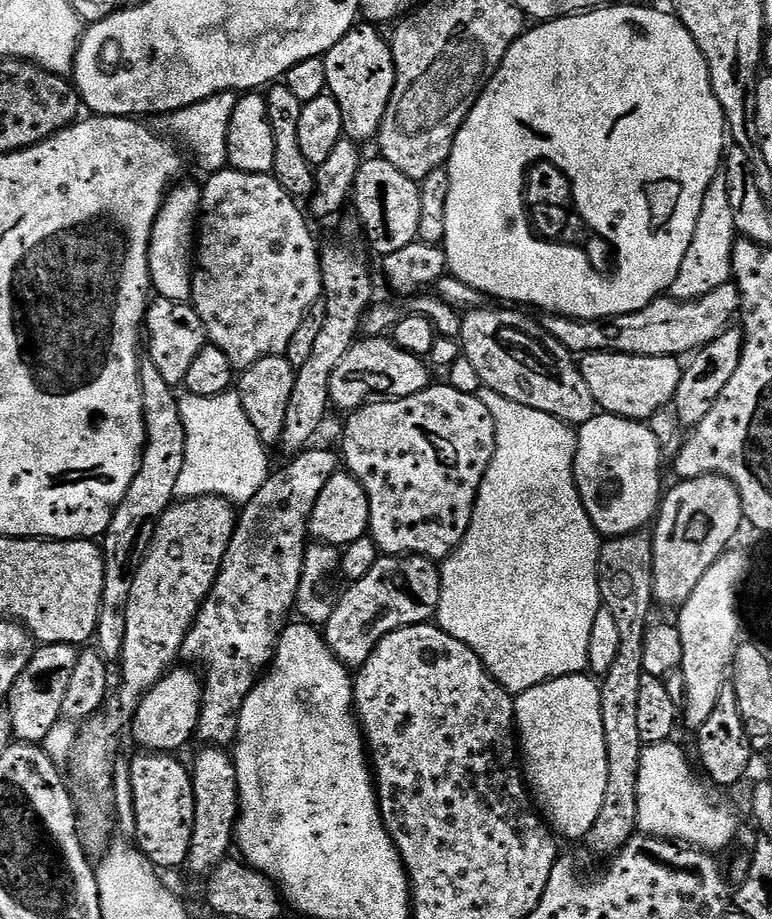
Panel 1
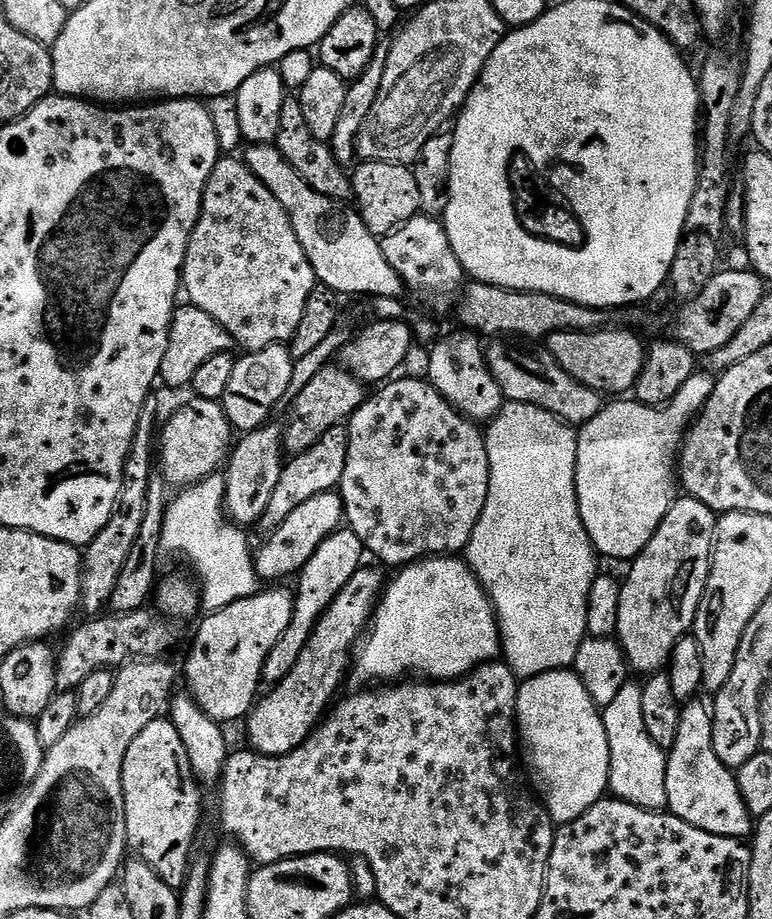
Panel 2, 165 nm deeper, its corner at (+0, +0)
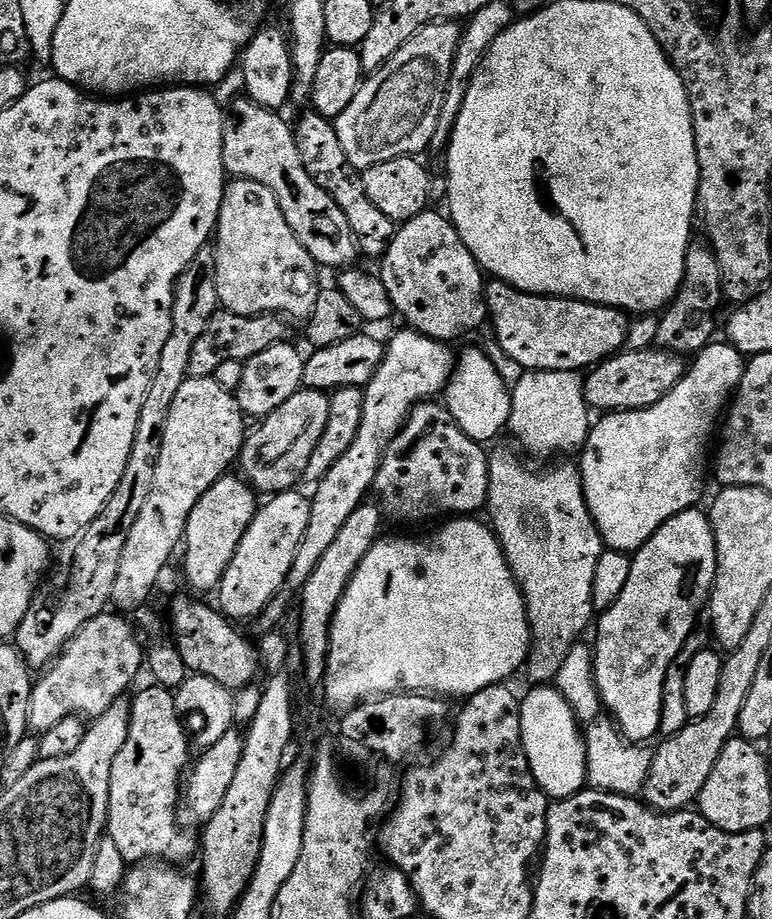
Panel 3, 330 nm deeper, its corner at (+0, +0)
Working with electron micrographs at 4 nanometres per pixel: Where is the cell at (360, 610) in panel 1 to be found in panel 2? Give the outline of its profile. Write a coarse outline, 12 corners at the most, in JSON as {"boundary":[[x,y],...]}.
{"boundary":[[357,570],[292,672],[246,717],[251,751],[303,747],[349,679],[386,587]]}

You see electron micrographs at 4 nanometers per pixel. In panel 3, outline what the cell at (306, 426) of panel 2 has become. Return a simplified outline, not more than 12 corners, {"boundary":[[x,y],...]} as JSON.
{"boundary":[[306,387],[247,433],[239,475],[260,494],[304,480],[332,401]]}

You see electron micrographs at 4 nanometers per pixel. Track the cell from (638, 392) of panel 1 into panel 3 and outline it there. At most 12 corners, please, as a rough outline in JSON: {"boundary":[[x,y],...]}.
{"boundary":[[486,288],[500,348],[530,372],[578,372],[625,347],[629,313]]}

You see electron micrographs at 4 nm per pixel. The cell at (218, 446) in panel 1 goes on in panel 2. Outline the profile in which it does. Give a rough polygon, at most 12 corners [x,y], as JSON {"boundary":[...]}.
{"boundary":[[225,477],[171,497],[161,553],[200,575],[205,613],[255,596],[254,548]]}

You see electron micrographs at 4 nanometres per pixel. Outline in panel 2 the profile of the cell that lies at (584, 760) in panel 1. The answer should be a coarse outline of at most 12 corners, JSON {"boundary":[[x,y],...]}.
{"boundary":[[575,671],[523,681],[516,726],[557,825],[609,791],[601,709]]}

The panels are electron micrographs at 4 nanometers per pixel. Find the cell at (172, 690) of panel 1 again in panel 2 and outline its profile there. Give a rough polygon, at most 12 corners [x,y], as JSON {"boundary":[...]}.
{"boundary":[[288,586],[207,613],[182,680],[211,720],[243,721],[291,624]]}

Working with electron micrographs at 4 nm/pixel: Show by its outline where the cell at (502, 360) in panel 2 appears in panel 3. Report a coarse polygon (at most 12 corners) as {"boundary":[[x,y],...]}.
{"boundary":[[621,350],[584,376],[597,413],[662,402],[684,376],[672,352]]}

